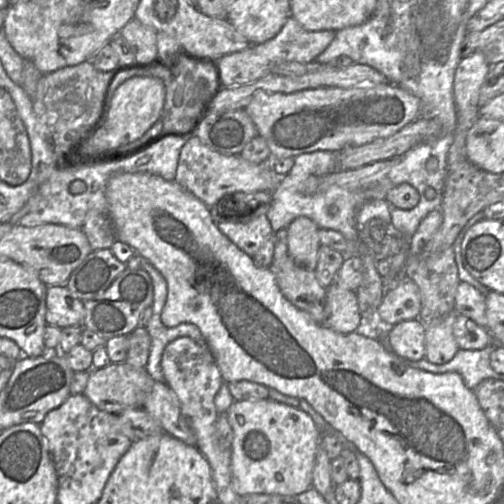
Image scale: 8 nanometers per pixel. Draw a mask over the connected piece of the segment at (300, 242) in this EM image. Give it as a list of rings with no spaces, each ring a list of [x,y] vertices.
[[[300,216],[287,227],[287,246],[289,256],[299,265],[314,271],[321,246],[319,227],[310,218]]]

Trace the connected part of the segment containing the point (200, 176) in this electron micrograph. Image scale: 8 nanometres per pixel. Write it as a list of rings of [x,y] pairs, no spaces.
[[[194,135],[188,138],[180,151],[174,181],[210,208],[223,197],[235,192],[272,192],[281,183],[283,178],[284,176],[277,174],[273,170],[271,163],[255,164],[245,160],[240,155],[223,155],[210,149]]]

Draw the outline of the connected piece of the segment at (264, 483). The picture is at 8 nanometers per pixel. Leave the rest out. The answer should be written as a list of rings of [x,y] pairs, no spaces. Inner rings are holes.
[[[271,398],[234,401],[227,417],[233,432],[232,487],[239,496],[279,494],[297,496],[312,486],[321,432],[311,416]]]

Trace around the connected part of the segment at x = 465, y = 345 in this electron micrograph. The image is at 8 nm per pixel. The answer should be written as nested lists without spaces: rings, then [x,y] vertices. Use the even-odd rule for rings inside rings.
[[[463,315],[455,316],[453,335],[460,350],[481,350],[494,340],[485,327]]]

